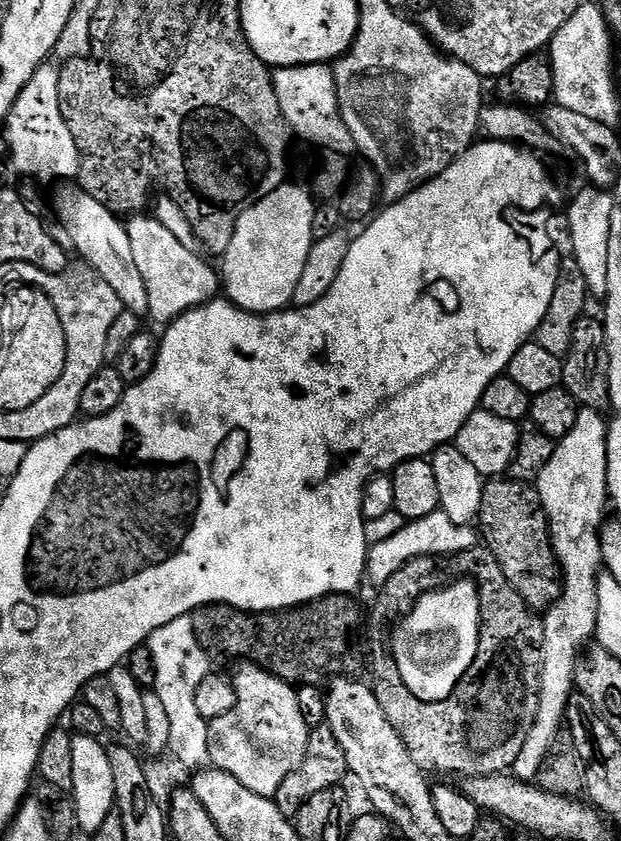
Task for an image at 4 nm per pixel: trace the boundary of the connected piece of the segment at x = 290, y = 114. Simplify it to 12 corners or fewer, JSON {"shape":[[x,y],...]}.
{"shape":[[328,64],[277,68],[289,129],[312,146],[354,145]]}

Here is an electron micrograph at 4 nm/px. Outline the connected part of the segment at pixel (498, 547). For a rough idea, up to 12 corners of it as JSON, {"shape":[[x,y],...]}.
{"shape":[[492,478],[478,528],[532,610],[561,594],[535,487]]}

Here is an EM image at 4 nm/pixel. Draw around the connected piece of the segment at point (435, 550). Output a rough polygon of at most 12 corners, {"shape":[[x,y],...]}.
{"shape":[[443,510],[369,547],[367,583],[381,586],[411,559],[475,548],[472,524]]}

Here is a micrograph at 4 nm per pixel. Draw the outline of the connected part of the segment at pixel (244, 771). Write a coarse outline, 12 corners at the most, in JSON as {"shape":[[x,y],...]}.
{"shape":[[257,664],[208,725],[211,767],[275,797],[302,762],[296,688]]}

